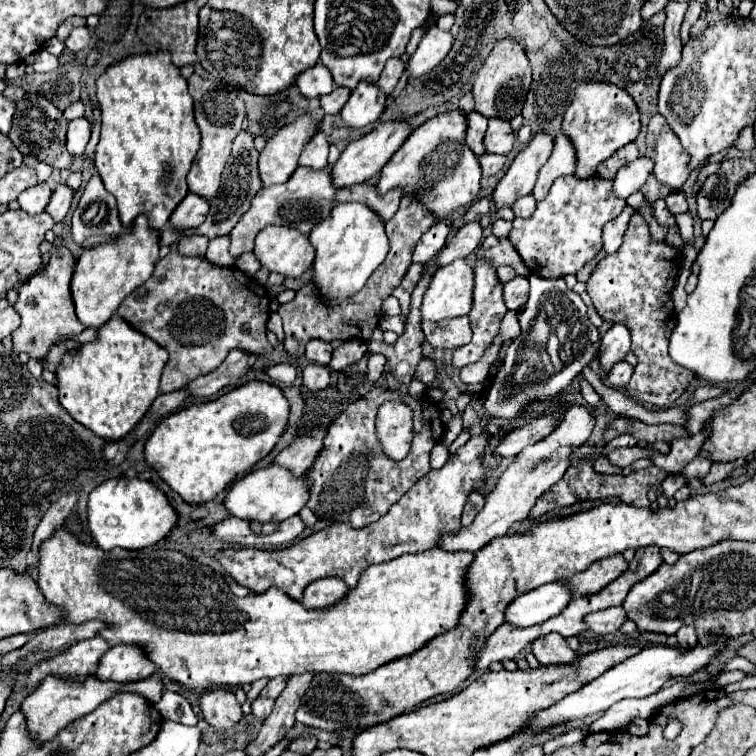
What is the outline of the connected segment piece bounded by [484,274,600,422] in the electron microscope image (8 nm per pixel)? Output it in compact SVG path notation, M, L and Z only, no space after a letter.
M532 274L528 280L530 296L524 308L518 310L522 334L508 346L506 358L494 376L484 402L486 412L492 418L504 418L508 422L512 422L528 402L552 400L564 392L574 378L582 374L582 368L596 358L600 346L600 334L586 316L586 304L562 278L550 280Z

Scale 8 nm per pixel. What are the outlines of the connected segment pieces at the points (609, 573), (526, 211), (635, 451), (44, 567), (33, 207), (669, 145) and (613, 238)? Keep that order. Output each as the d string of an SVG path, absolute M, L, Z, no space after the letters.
M614 554L604 560L596 560L596 564L590 564L588 570L568 580L568 584L576 588L576 596L588 596L600 592L606 584L616 580L626 570L628 570L628 562L622 558L622 554Z
M526 194L526 196L520 196L520 198L514 202L512 210L514 210L516 216L520 216L520 218L528 218L528 216L532 216L534 206L536 206L534 196L532 196L532 194Z
M634 446L634 448L620 448L620 450L614 450L608 454L608 460L614 464L614 466L630 466L634 460L638 458L650 458L654 452L648 450L648 448L640 448L640 446Z
M58 528L40 544L36 582L48 602L64 608L66 624L82 624L88 620L106 622L108 628L98 632L98 636L110 646L144 646L146 656L164 676L198 692L228 686L236 688L246 682L252 684L254 680L276 678L282 674L368 674L392 660L410 656L424 648L432 638L458 626L470 596L466 588L466 570L474 560L474 552L448 552L442 548L404 554L364 570L356 588L350 588L344 600L330 608L310 610L278 588L270 588L262 594L250 592L246 598L238 598L230 592L226 578L216 574L214 568L198 564L176 550L158 550L166 548L112 548L110 552L104 552L98 546L80 544L74 534Z
M44 182L44 184L36 184L36 186L32 186L32 188L28 188L28 190L24 190L20 196L18 196L18 204L20 204L20 208L24 210L24 212L28 212L28 214L40 214L40 212L44 212L44 208L48 206L48 202L50 202L50 196L52 196L52 190L50 190L50 186Z
M652 116L646 142L646 156L654 160L654 176L658 182L680 190L690 176L690 154L682 148L678 136L672 132L664 116Z
M626 206L618 218L614 218L612 222L608 222L608 224L604 226L602 238L604 238L604 250L606 250L606 254L612 254L612 252L616 252L616 250L620 248L622 236L624 236L624 232L626 232L628 222L630 222L630 218L632 218L634 212L636 212L636 210L634 210L632 206Z

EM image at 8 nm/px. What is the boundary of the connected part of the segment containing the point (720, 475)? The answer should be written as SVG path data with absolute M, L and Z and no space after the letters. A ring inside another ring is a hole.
M740 458L735 461L725 463L713 463L709 473L704 477L703 484L707 487L713 485L716 482L720 482L727 478L732 470L746 464L745 458Z

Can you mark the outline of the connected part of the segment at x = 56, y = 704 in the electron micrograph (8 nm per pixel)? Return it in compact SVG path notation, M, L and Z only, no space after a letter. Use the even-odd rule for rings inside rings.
M152 674L144 680L138 680L136 684L112 684L112 682L104 682L104 680L96 680L96 676L88 676L82 684L80 682L70 682L70 680L62 680L56 676L48 676L34 694L30 694L24 704L22 704L22 712L28 718L28 730L32 732L32 736L36 736L40 742L50 740L56 732L60 732L60 728L64 728L64 724L70 724L72 720L92 712L96 706L100 706L104 700L120 694L120 692L136 692L142 694L148 702L156 704L162 696L162 676Z

